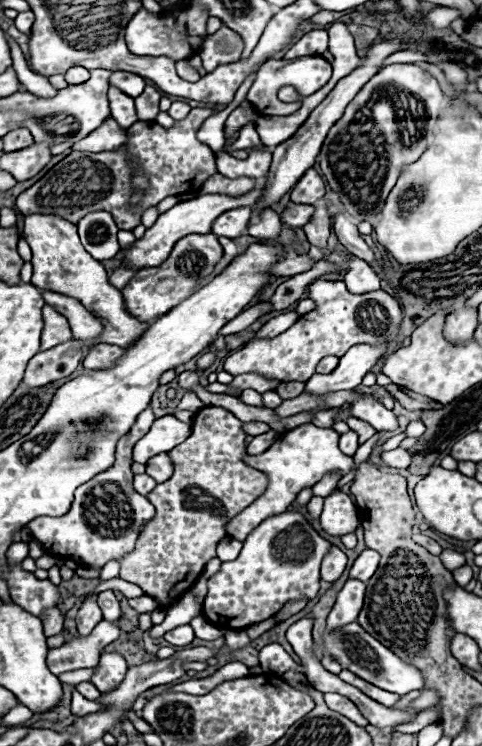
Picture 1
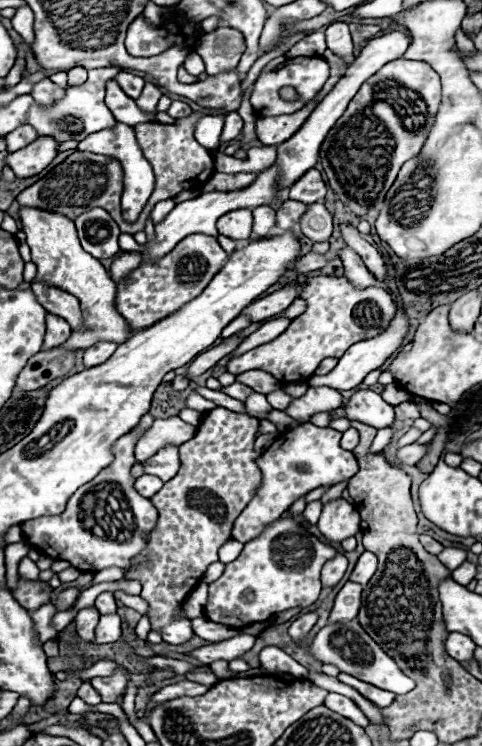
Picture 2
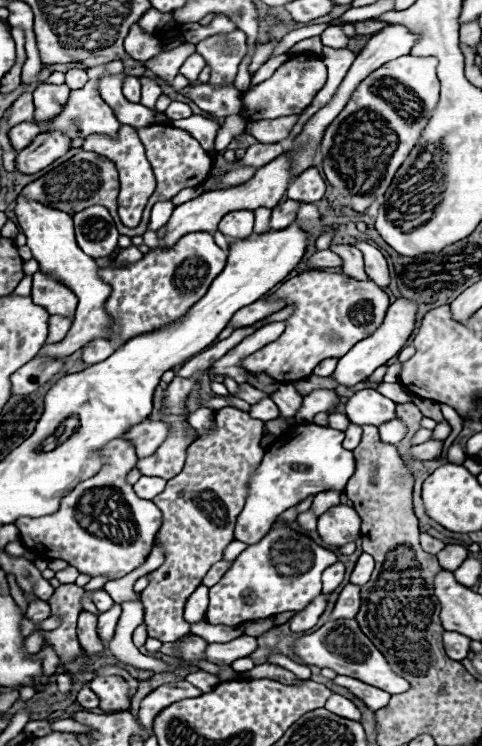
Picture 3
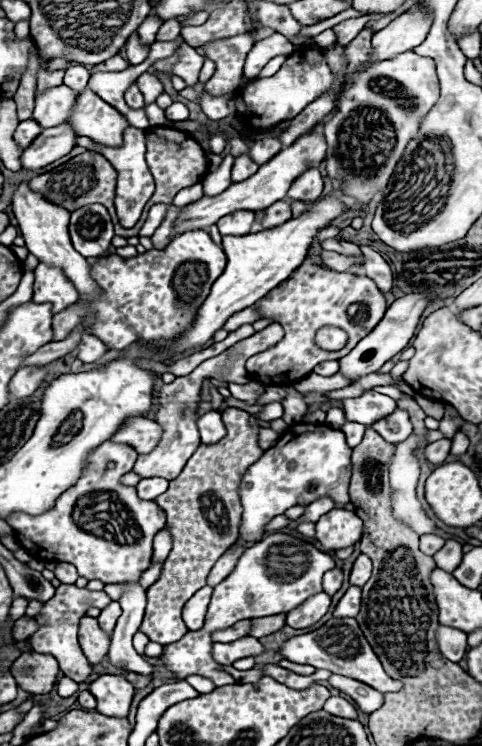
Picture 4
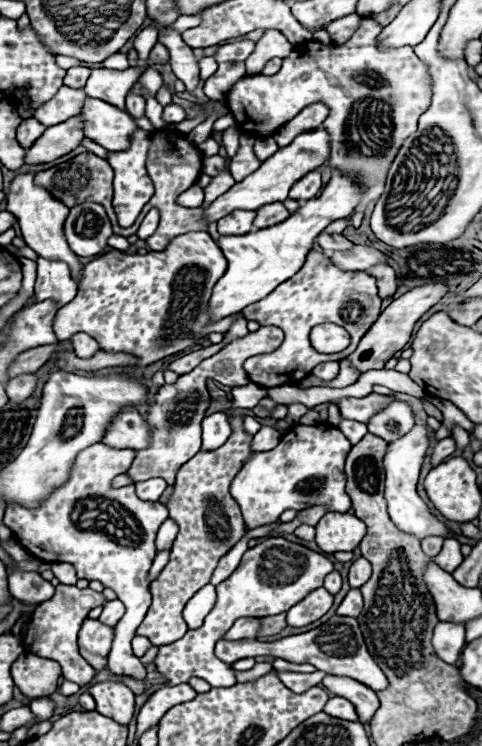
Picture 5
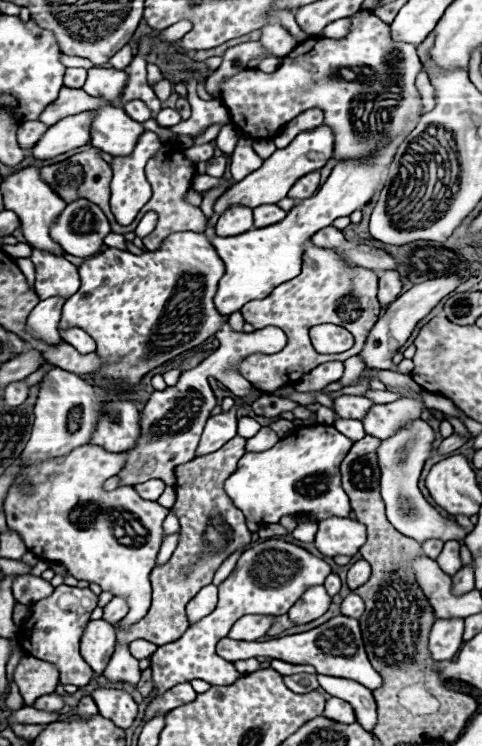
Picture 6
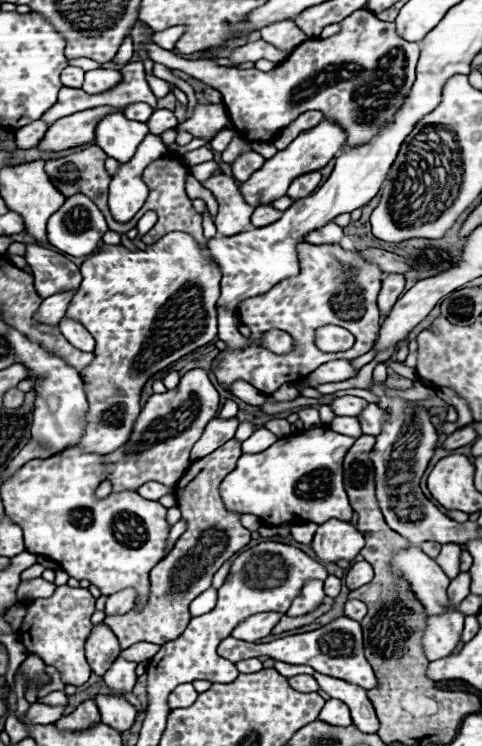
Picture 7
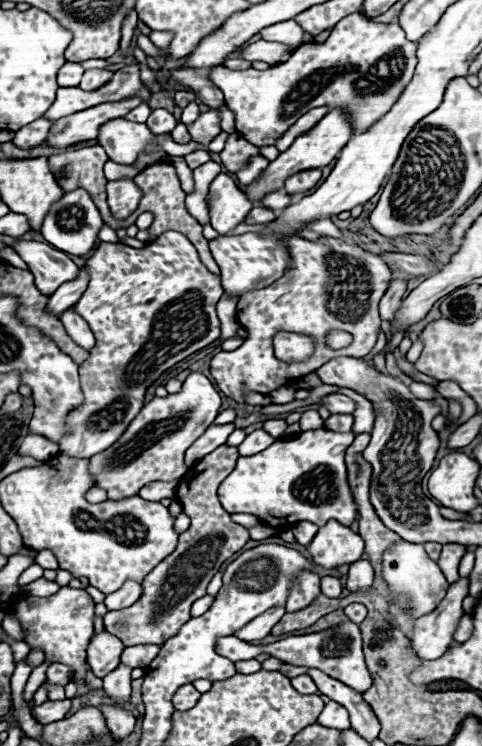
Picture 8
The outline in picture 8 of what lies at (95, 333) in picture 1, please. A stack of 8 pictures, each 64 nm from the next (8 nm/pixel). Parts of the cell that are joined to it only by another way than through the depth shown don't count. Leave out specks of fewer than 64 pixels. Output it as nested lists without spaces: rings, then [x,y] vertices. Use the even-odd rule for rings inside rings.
[[[14,240],[12,248],[28,264],[28,270],[36,278],[38,290],[42,294],[54,294],[58,286],[70,282],[78,276],[78,266],[66,256],[66,252],[56,250],[50,244],[34,240]]]

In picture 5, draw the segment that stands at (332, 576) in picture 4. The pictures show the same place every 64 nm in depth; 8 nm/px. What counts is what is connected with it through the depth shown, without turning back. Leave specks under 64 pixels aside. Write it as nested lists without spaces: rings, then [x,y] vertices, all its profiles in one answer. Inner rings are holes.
[[[334,570],[334,572],[330,572],[328,576],[326,576],[326,580],[324,580],[324,588],[330,592],[330,594],[336,594],[338,590],[340,590],[340,586],[342,586],[342,578],[340,578],[340,574]]]

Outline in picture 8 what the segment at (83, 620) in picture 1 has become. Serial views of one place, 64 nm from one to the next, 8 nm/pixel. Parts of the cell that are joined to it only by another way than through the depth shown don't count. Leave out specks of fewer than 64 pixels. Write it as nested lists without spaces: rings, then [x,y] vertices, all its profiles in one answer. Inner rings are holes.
[[[108,632],[96,634],[88,646],[90,670],[98,678],[104,678],[106,674],[110,674],[110,670],[114,670],[114,666],[120,666],[120,656],[122,656],[124,648],[126,646],[116,636],[112,636]]]

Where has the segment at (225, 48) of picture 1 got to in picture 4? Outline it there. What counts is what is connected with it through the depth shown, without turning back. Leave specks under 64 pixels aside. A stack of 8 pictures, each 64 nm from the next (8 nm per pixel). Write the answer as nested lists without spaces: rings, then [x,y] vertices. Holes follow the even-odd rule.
[[[238,34],[202,46],[206,50],[206,58],[216,62],[216,72],[206,82],[208,94],[230,94],[238,88],[244,74],[244,60],[252,46],[254,40],[248,34]]]

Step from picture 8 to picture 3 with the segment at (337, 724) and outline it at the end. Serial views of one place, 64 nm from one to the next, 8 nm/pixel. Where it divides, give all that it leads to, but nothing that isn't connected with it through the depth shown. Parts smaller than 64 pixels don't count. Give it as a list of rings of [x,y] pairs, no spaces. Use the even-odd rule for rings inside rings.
[[[332,694],[326,700],[326,706],[324,708],[330,710],[330,712],[334,712],[334,714],[338,714],[338,716],[348,718],[348,720],[360,720],[360,710],[348,698],[344,698],[340,694]]]

